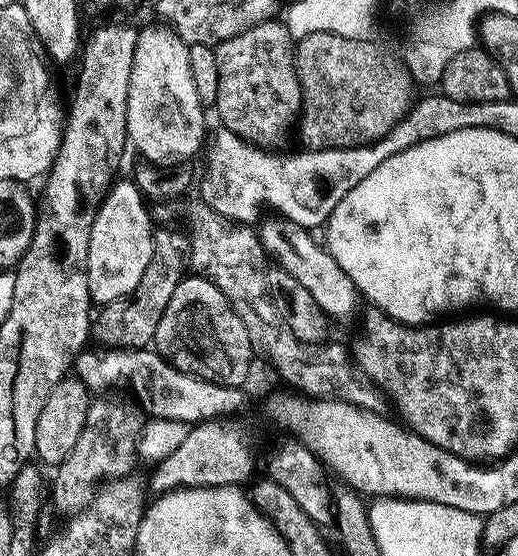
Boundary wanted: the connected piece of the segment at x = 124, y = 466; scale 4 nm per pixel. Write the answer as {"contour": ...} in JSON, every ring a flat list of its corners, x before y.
{"contour":[[91,401,82,432,72,452,55,469,56,474,52,482,52,502,55,508,66,514,73,516,89,505,90,499,96,489,96,485,112,478,120,478,131,473,135,467,137,453,138,436,141,433,142,420,134,415,134,410,130,406,121,406,118,402,98,402]]}

